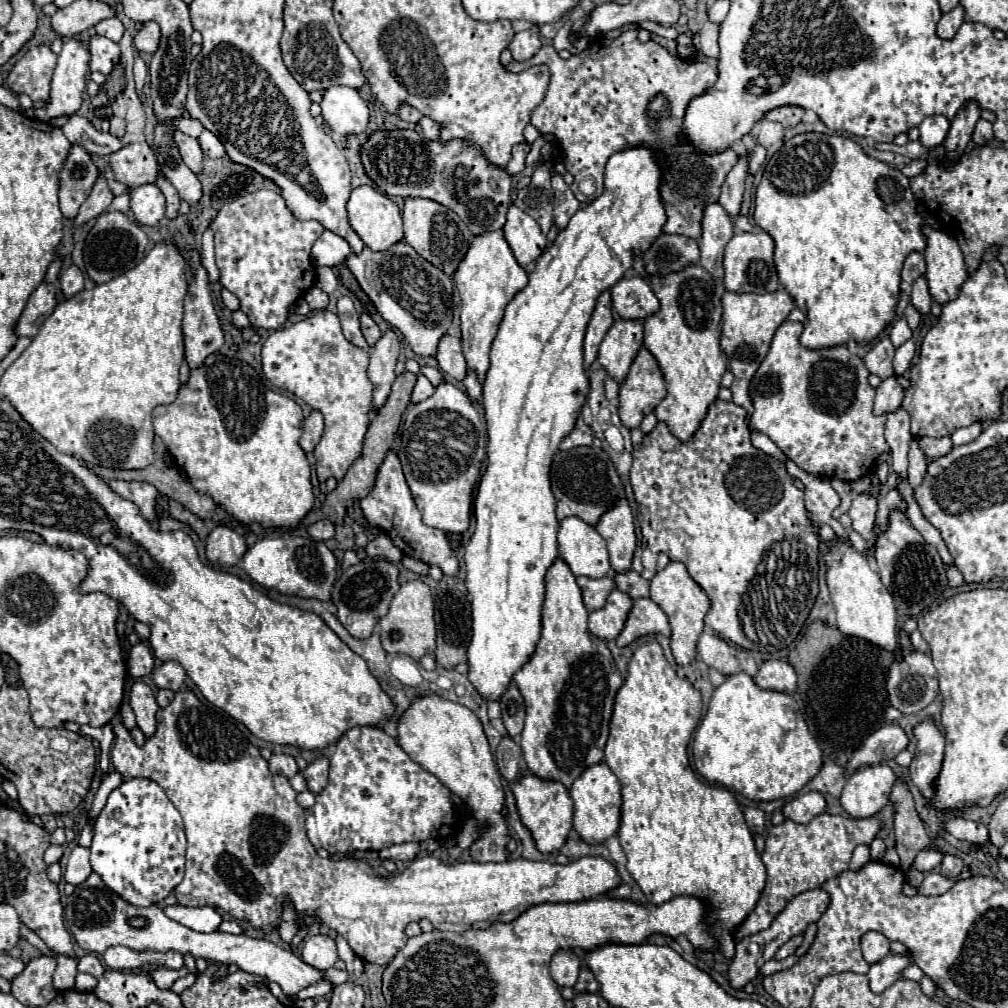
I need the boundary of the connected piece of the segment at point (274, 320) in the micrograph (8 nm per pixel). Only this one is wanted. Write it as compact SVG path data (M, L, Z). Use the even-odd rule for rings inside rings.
M259 190L251 192L243 198L237 198L223 206L213 220L215 232L215 262L219 268L219 282L233 292L239 302L241 310L249 316L251 326L277 330L289 318L291 304L295 304L313 284L315 284L315 266L311 262L311 246L323 234L323 226L317 220L299 220L287 210L283 196L273 190Z

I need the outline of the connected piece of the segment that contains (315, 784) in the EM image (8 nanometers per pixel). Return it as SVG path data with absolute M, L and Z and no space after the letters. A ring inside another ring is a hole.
M317 758L315 762L311 762L305 768L303 774L305 774L305 780L309 784L309 790L313 794L319 794L329 782L329 760L327 758Z

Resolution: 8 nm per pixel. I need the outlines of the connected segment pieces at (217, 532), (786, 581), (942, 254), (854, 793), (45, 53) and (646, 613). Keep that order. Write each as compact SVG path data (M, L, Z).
M215 526L205 540L205 554L213 566L235 566L247 550L245 538L229 526Z
M717 400L709 408L703 424L695 432L695 436L689 440L689 444L681 444L677 438L671 436L667 426L663 422L659 422L655 426L655 430L645 436L643 444L637 450L633 450L631 486L633 486L633 492L635 492L635 500L639 504L637 518L639 518L639 524L641 524L641 532L645 536L651 552L655 552L655 554L663 552L671 560L683 562L687 566L687 572L691 574L691 578L711 598L713 608L705 616L707 626L711 626L717 634L721 634L723 640L729 640L729 642L733 642L733 644L737 644L745 650L757 650L757 652L763 652L763 654L775 654L775 652L787 648L799 636L799 632L801 632L803 624L807 622L809 612L815 604L815 598L819 594L819 580L817 580L817 576L819 576L819 534L817 534L815 524L811 522L811 518L805 510L803 490L799 490L793 484L791 476L785 470L785 464L777 462L775 458L767 456L765 452L757 450L751 444L751 432L749 432L749 426L747 426L747 412L741 406L735 406L733 402Z
M931 226L921 228L927 240L927 248L923 252L927 262L927 282L933 300L945 304L955 300L961 284L969 278L965 270L965 260L959 244L949 234L943 234Z
M873 764L859 768L847 780L841 806L853 818L869 818L881 812L881 808L889 802L891 786L895 782L895 772L887 764Z
M31 46L27 54L11 68L7 86L13 94L27 94L33 102L47 104L51 74L57 54L49 46Z
M639 598L635 600L629 612L623 632L617 636L617 646L619 648L629 646L633 640L647 634L663 634L669 638L671 628L669 628L665 612L651 598Z

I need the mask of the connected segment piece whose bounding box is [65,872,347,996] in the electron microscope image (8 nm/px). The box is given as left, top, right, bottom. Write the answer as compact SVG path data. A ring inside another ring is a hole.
M91 872L85 882L75 886L75 892L67 898L65 906L65 920L67 926L77 940L77 944L87 950L89 954L103 954L109 946L127 946L131 950L157 950L167 952L175 950L181 954L189 954L193 958L203 958L211 964L235 964L239 970L261 976L269 982L277 982L287 996L295 996L299 990L319 982L321 978L331 982L333 986L339 986L347 982L345 970L319 970L303 962L299 956L295 956L291 950L285 950L269 940L263 938L249 938L245 934L225 934L225 932L195 932L163 914L159 906L131 906L119 894L115 894L111 888L103 886L103 880L99 874Z

